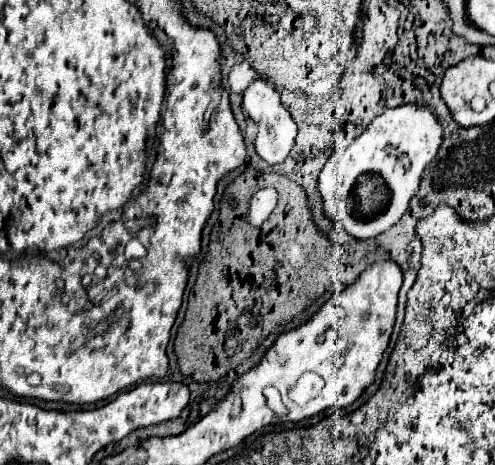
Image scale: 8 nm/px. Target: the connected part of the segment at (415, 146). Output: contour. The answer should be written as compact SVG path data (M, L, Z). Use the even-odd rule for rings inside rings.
M407 103L395 109L387 109L383 115L375 117L345 151L333 153L323 165L317 177L317 189L323 199L325 217L333 219L345 233L355 239L373 239L393 227L407 211L407 205L419 187L425 165L437 155L437 147L441 145L441 133L441 125L429 107Z

